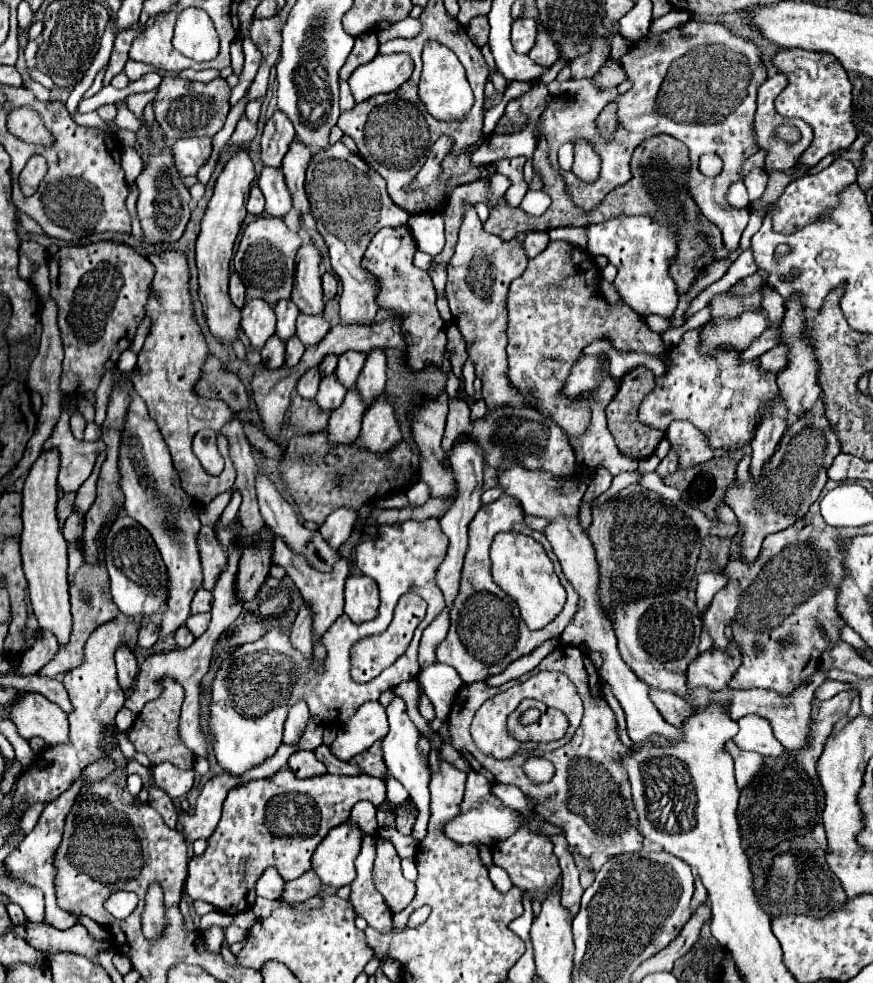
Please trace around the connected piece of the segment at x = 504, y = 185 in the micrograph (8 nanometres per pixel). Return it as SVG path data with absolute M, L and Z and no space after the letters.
M495 173L493 177L489 177L489 181L491 181L491 191L489 191L491 205L497 205L497 197L501 197L511 187L511 179L501 173Z

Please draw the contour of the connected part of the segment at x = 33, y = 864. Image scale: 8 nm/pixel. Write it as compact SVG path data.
M109 757L101 758L95 763L91 763L87 769L83 769L83 775L79 777L79 781L75 781L75 785L71 785L71 789L67 789L65 793L61 793L55 801L47 803L47 807L43 809L35 829L21 841L21 845L3 861L7 873L11 877L21 877L23 881L27 881L29 885L35 885L39 887L43 893L45 893L45 923L47 925L53 925L57 929L67 929L67 927L73 927L77 923L75 917L69 917L67 911L59 909L57 905L57 899L55 899L55 885L53 885L53 879L55 879L55 867L53 867L53 853L55 849L59 847L59 841L61 841L61 835L63 835L63 825L65 825L65 819L67 819L67 813L71 811L71 805L75 803L75 797L79 795L79 789L83 789L83 785L91 783L91 781L99 781L103 777L107 777L114 772L116 765Z

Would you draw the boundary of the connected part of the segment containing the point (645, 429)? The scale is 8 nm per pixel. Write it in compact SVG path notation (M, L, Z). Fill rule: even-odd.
M635 367L621 379L619 391L607 407L607 425L609 425L609 431L613 433L617 447L621 449L623 455L629 455L635 459L645 459L655 453L657 443L665 437L665 433L661 429L651 429L649 425L643 425L639 421L639 405L641 405L643 397L647 397L647 393L651 393L653 387L655 387L653 373L647 367Z

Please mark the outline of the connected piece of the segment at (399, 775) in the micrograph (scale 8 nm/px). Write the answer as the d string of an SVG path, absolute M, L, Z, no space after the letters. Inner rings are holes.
M395 697L391 701L391 705L387 707L387 717L389 717L389 733L383 737L381 741L381 751L383 751L383 761L387 765L387 771L389 775L393 775L407 791L409 791L409 797L413 799L413 803L417 805L419 815L417 822L413 827L411 837L418 843L421 842L427 834L427 826L429 821L429 783L431 783L431 769L429 769L429 763L427 763L427 757L421 755L419 751L419 739L421 739L421 733L417 731L417 727L413 725L413 721L409 719L407 715L407 709L405 709L405 703Z

